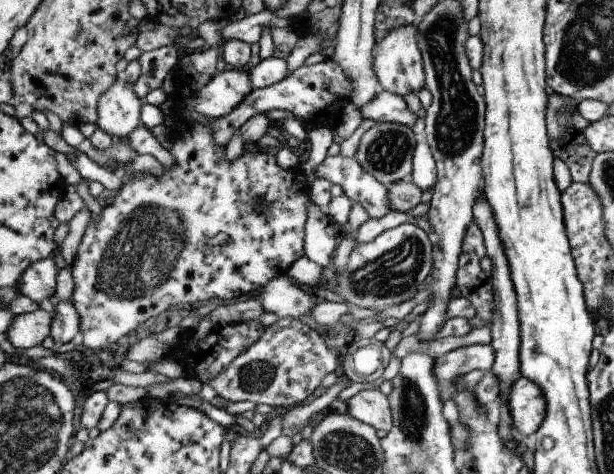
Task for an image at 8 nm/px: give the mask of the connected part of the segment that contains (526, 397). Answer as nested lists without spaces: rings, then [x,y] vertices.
[[[521,376],[510,391],[510,411],[517,435],[525,437],[542,427],[548,417],[547,395],[536,381]]]

